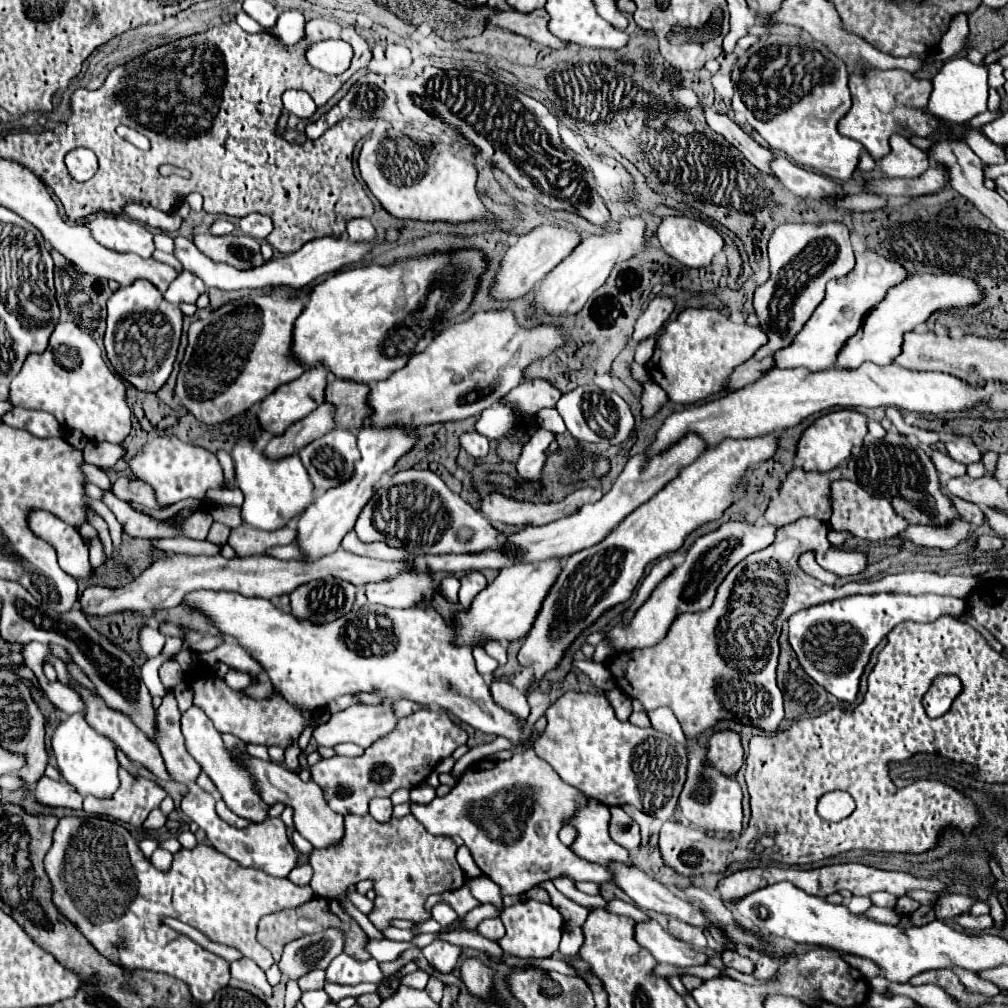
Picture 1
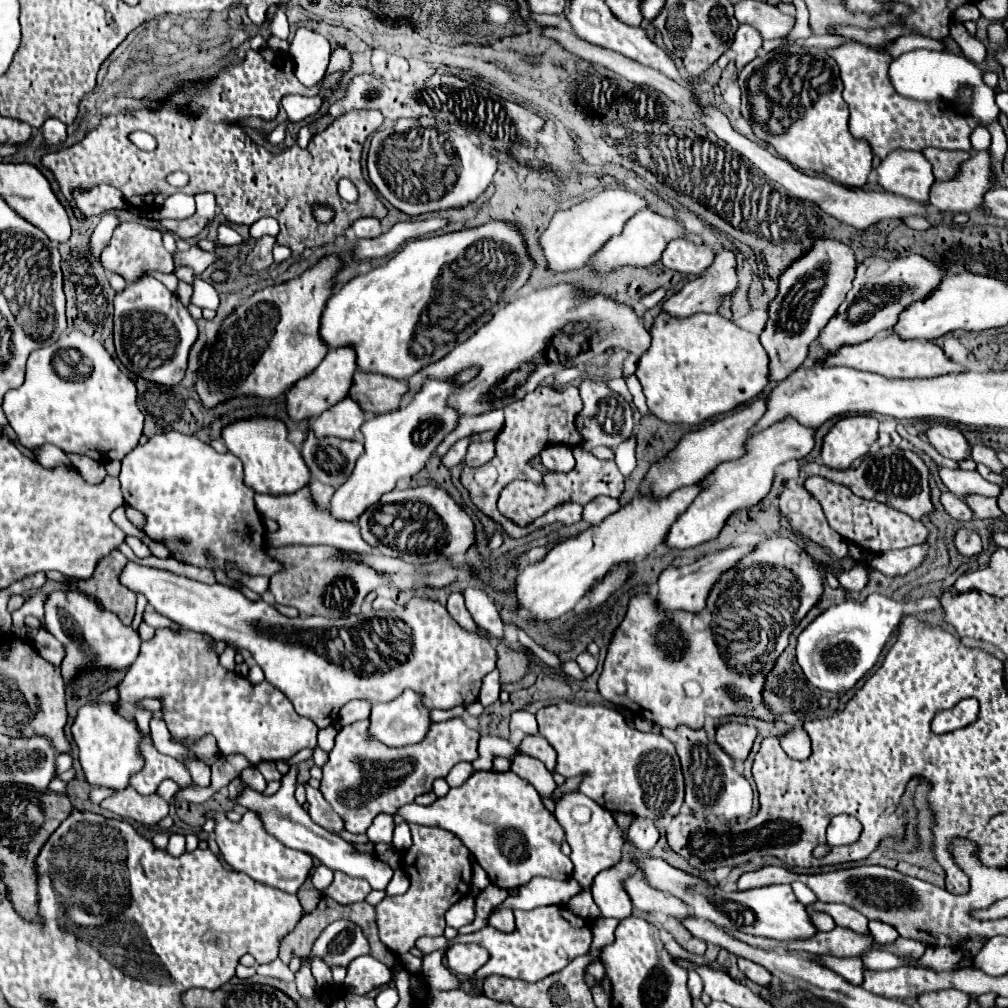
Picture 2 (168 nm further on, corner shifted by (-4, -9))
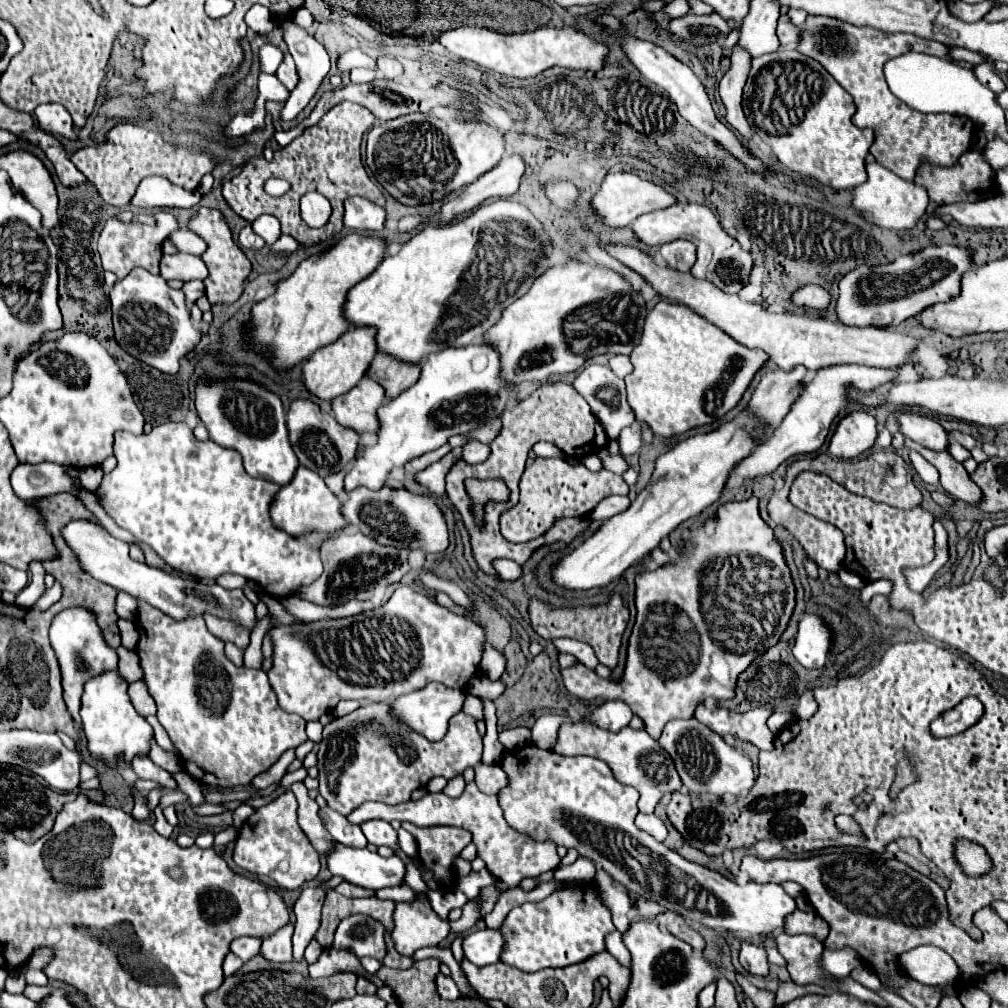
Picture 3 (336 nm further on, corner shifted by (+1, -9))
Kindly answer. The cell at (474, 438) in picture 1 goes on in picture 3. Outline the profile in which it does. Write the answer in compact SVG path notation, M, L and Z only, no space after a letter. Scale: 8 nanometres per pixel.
M469 438L465 444L463 444L463 460L467 460L469 464L479 464L483 460L487 460L489 456L489 446L475 440L475 438Z

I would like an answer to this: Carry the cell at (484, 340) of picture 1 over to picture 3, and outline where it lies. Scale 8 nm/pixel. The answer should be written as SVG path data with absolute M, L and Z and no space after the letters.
M567 260L539 276L531 290L503 312L495 328L487 330L483 340L495 344L499 350L503 378L513 384L523 384L529 380L545 380L553 374L575 372L585 364L587 358L599 354L629 354L641 340L645 316L647 302L643 300L641 292L633 290L633 286L621 274L605 266Z

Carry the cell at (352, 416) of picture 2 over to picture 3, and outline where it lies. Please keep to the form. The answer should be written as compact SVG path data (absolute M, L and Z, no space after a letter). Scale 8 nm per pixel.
M363 376L363 380L333 400L333 412L341 426L353 428L355 432L377 432L377 408L385 402L385 390L381 384Z

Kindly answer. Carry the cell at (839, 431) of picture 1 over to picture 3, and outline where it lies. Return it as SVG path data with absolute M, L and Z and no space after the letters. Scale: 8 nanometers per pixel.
M863 410L847 414L839 422L831 438L829 454L843 460L861 456L865 450L869 450L875 444L875 438L877 438L875 424L877 424L875 418Z

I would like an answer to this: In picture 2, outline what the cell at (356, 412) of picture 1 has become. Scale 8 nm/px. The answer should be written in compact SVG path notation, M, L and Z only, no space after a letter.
M356 370L348 396L352 396L352 400L356 400L366 414L378 416L400 408L406 390L406 380L394 380L388 376Z

